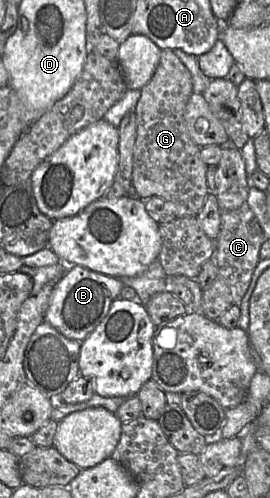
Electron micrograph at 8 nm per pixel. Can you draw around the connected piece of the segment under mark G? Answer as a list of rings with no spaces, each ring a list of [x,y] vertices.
[[[161,50],[159,64],[151,80],[141,89],[141,96],[133,110],[137,135],[133,151],[131,184],[135,195],[140,199],[158,196],[174,203],[177,208],[177,218],[196,216],[210,191],[206,179],[208,165],[200,157],[202,147],[191,138],[185,120],[186,106],[194,93],[192,75],[173,50]]]

